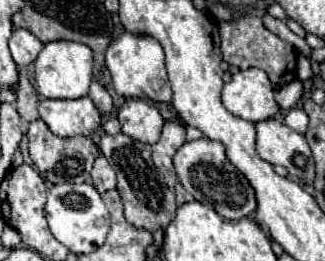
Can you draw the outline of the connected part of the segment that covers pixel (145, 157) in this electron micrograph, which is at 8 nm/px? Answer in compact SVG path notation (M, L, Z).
M166 123L162 137L156 145L144 145L140 141L128 139L128 135L104 135L100 139L100 151L112 165L118 175L118 191L124 203L124 215L128 223L134 227L144 227L148 231L156 231L160 227L168 227L176 215L174 203L174 185L178 183L172 157L184 145L186 129L180 123Z

